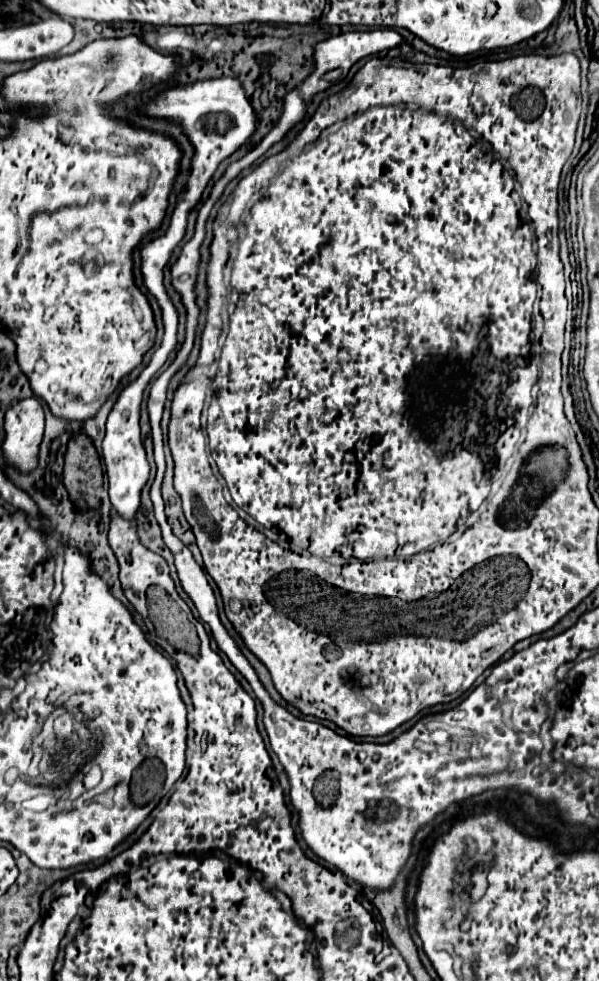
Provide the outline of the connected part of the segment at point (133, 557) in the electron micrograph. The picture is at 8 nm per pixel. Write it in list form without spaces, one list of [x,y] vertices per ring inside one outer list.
[[[111,512],[111,530],[109,530],[109,546],[111,550],[115,552],[115,558],[119,562],[119,580],[121,580],[121,586],[123,586],[123,592],[127,596],[127,600],[133,604],[135,608],[135,592],[147,592],[151,586],[161,586],[173,600],[181,600],[177,590],[175,590],[175,584],[169,576],[169,568],[165,564],[165,560],[159,556],[159,554],[153,554],[149,552],[141,542],[139,542],[139,536],[137,536],[137,530],[133,524],[129,524],[127,520],[121,520],[117,516],[117,512]]]

